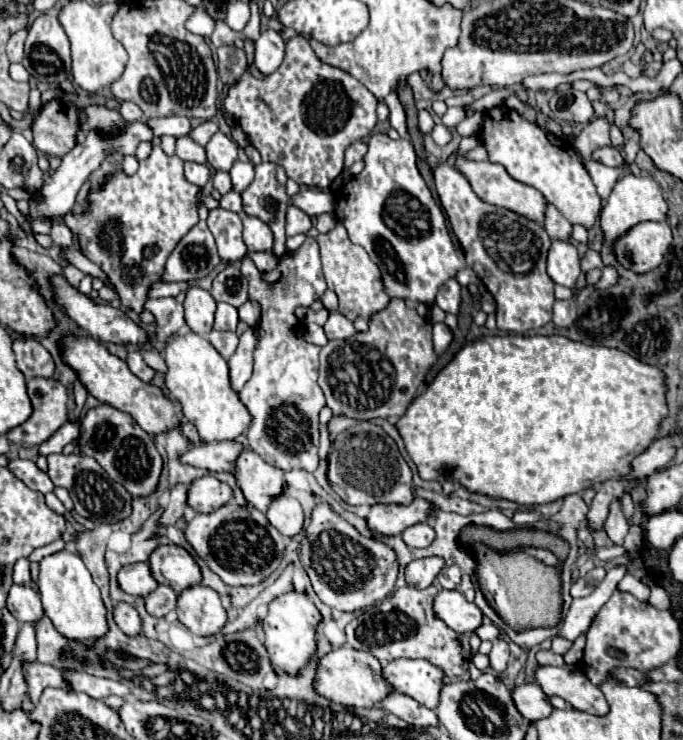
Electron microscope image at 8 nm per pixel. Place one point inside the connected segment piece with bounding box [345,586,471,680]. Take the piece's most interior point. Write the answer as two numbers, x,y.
402,626

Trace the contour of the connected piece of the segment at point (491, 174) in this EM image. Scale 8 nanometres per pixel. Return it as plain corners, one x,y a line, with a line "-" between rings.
457,154
457,160
453,164
471,184
473,192
485,200
487,204
493,204
493,206
501,206
501,208
509,208
529,220
535,220
535,222
543,222
543,212
545,212
545,198
539,190
535,190
533,186
527,186
523,182
517,182
513,180
505,168
501,164
493,164
489,160
485,162
475,162
475,160
467,160
465,154

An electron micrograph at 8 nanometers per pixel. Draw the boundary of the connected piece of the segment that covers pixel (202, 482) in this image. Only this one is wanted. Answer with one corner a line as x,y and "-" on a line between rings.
203,476
189,484
187,506
191,506
195,512
213,512
231,498
233,492
227,484
219,482
215,476

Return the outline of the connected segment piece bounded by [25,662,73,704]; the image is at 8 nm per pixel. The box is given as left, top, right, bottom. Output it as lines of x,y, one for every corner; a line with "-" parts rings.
39,662
25,664
25,676
27,676
27,684
29,684
29,698
33,704
37,704
37,700
41,698
41,692
49,686
61,688
65,692
73,690
73,688
69,688
69,682
65,680
63,672
53,666
45,666

